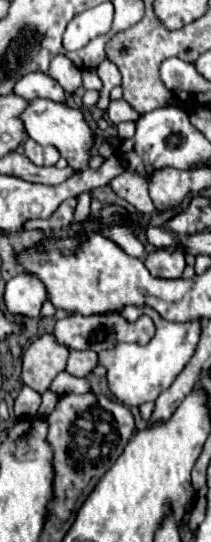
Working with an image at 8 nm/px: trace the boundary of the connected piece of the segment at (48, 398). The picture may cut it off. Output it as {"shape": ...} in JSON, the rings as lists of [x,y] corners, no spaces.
{"shape":[[[46,390],[46,392],[42,394],[42,404],[40,404],[40,408],[38,408],[36,418],[46,418],[46,416],[54,410],[56,402],[58,402],[58,394],[52,392],[52,390]]]}

